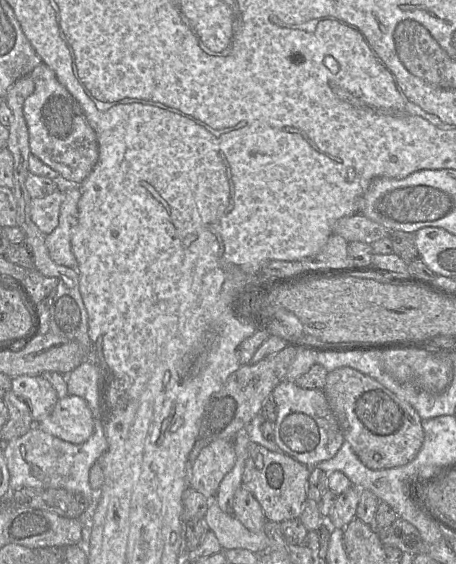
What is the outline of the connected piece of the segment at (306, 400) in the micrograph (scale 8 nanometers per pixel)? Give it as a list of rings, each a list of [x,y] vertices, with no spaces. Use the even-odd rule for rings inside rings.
[[[281,381],[272,391],[277,419],[274,423],[274,442],[281,451],[299,463],[314,467],[333,458],[344,443],[344,435],[321,389],[305,389],[295,381]]]

